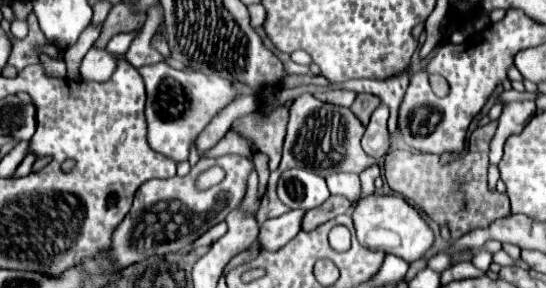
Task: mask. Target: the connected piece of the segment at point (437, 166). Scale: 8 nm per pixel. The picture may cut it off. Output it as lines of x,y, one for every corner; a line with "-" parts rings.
492,120
484,126
478,126
468,140
466,150
452,160
450,164
440,164
438,156
394,150
386,156
384,174
388,186
398,192
412,206
424,210
438,226
446,226
450,230
452,240
458,240
462,234
476,226
486,226
496,218
504,218
510,214
510,200
506,194
490,190
488,186
488,152
490,140
496,132
498,122

